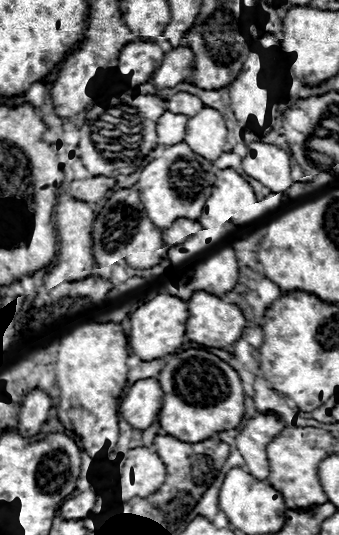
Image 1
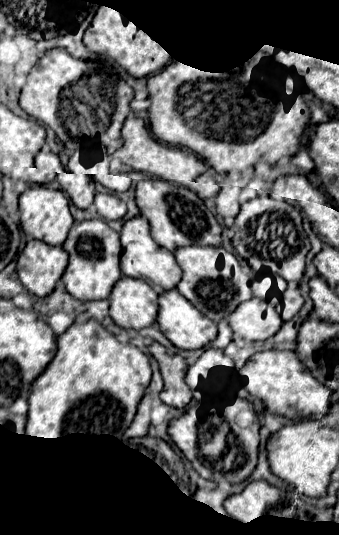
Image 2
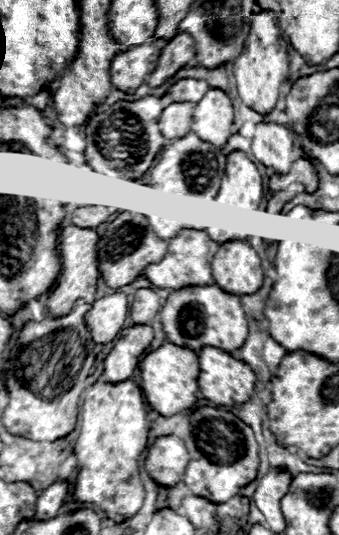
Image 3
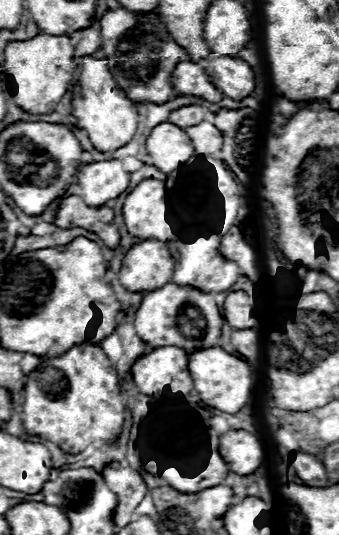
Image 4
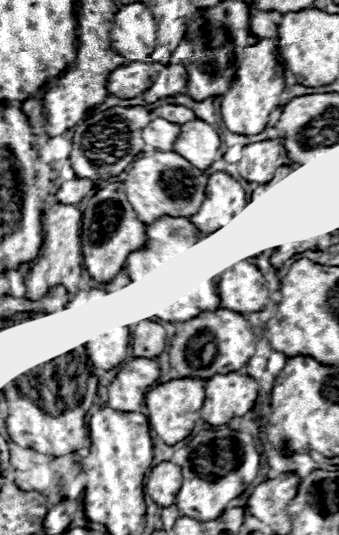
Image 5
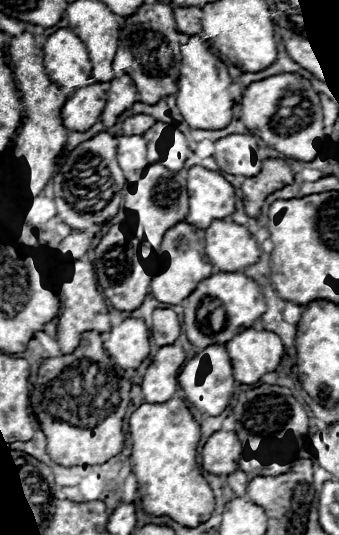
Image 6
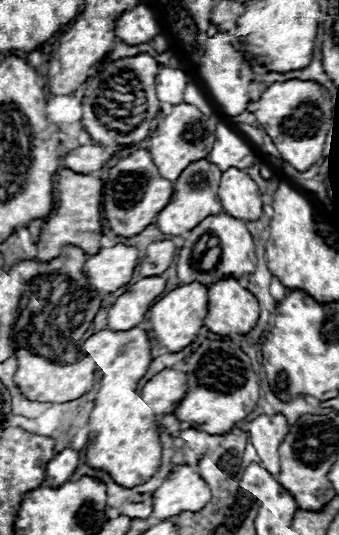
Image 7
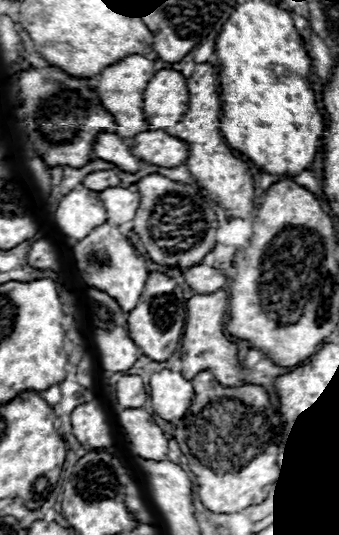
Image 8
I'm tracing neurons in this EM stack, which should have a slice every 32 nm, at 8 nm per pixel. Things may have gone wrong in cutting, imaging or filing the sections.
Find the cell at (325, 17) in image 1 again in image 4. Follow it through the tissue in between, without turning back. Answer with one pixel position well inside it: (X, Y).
(39, 68)

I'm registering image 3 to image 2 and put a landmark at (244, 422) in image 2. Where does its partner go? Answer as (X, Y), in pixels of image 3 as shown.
(304, 94)

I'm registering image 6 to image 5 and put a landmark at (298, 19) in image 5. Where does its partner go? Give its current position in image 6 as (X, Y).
(217, 11)

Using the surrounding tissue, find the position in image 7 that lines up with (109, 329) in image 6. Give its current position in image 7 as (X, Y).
(97, 251)

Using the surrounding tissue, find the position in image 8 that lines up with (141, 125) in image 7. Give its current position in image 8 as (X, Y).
(154, 245)

